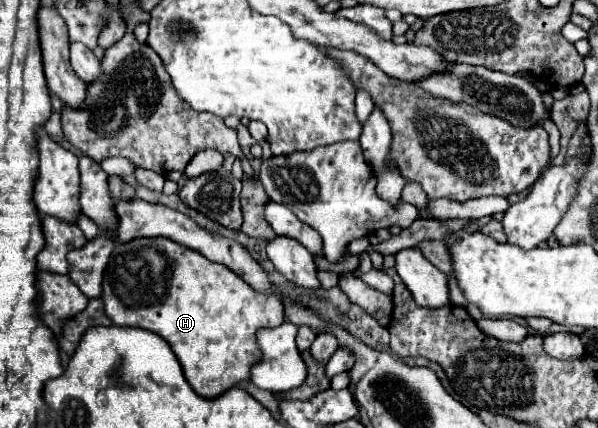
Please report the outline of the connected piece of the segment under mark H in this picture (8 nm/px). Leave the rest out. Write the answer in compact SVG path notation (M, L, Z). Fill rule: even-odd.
M136 238L116 244L102 280L102 302L106 316L116 326L138 326L162 336L182 364L188 384L204 398L216 398L240 380L248 380L250 364L260 358L254 340L256 330L284 322L284 304L278 296L256 292L224 264L212 262L168 238Z

